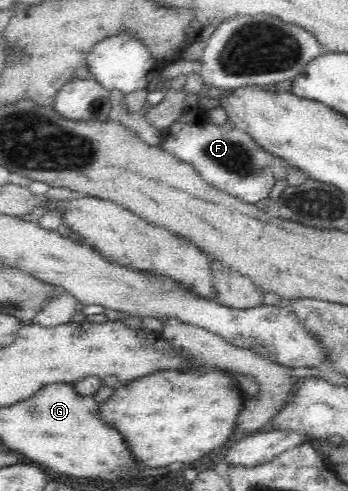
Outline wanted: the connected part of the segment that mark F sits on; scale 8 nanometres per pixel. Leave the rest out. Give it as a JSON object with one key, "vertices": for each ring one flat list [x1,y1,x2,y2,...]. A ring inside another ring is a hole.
{"vertices":[[198,105,182,114,161,133,162,140,158,146,162,150,191,164,206,182,226,194,238,197,242,202,255,204,267,198,274,186,271,166,275,156,230,121,222,125,213,123,208,118,208,111]]}

